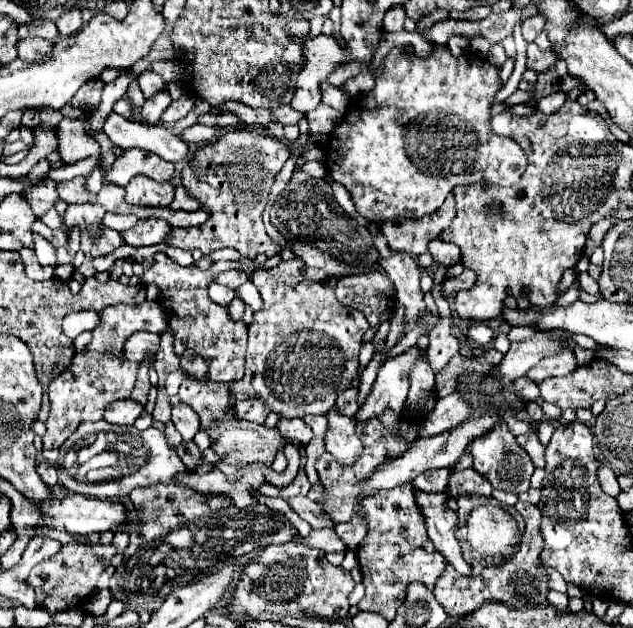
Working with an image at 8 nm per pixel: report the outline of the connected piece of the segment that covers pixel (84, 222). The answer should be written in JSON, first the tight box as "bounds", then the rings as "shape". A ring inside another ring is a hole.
{"bounds":[40,204,106,254],"shape":[[[71,204],[67,207],[65,215],[58,214],[53,208],[40,220],[51,229],[58,229],[61,225],[67,225],[71,229],[79,225],[81,227],[81,251],[88,254],[92,244],[101,235],[105,214],[106,210],[99,204]]]}

